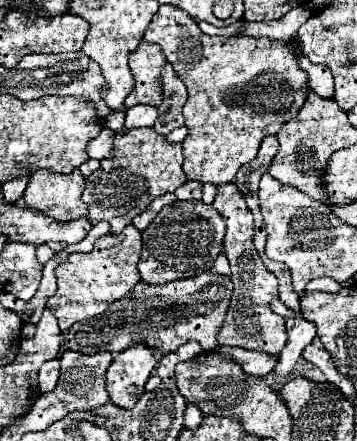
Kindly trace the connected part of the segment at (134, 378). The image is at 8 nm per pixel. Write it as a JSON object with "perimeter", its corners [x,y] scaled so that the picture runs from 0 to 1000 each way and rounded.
{"perimeter":[[[381,778],[375,787],[325,800],[297,841],[308,909],[331,923],[370,927],[403,891],[403,873],[437,837],[437,823],[437,805],[426,805],[426,791],[403,778]]]}

